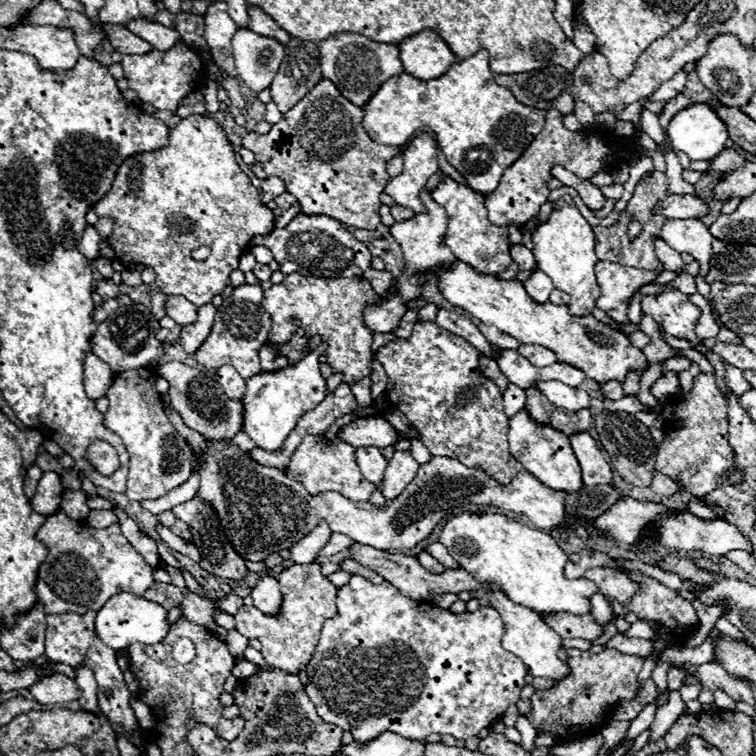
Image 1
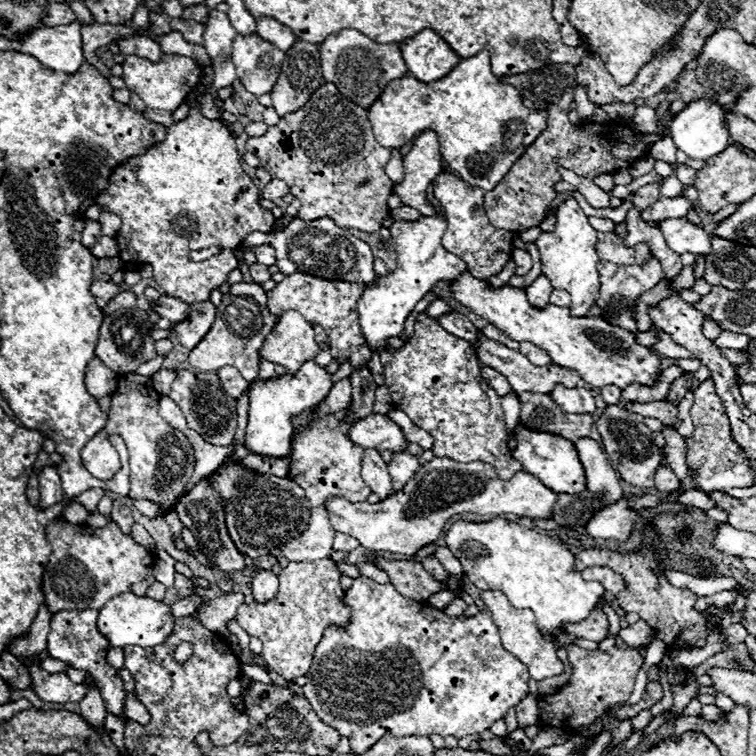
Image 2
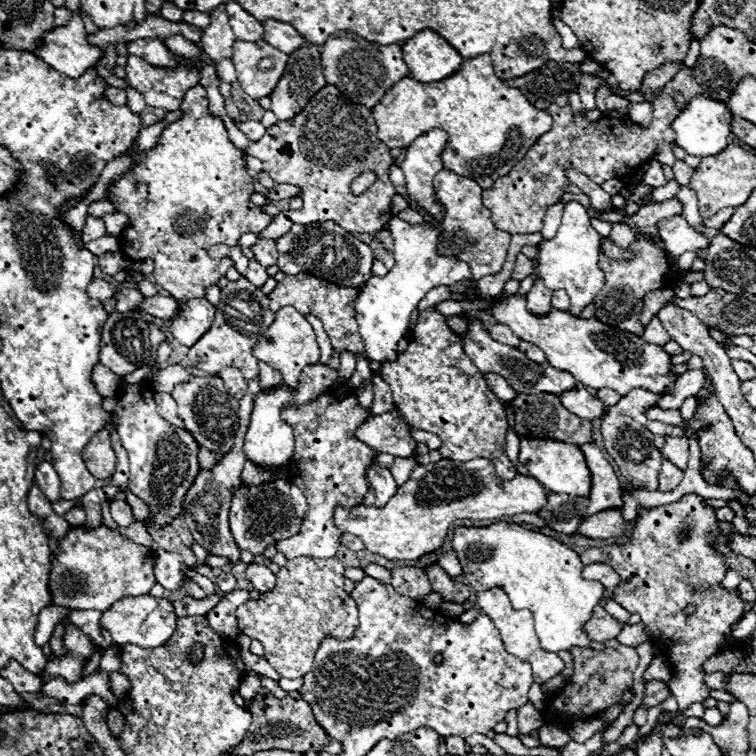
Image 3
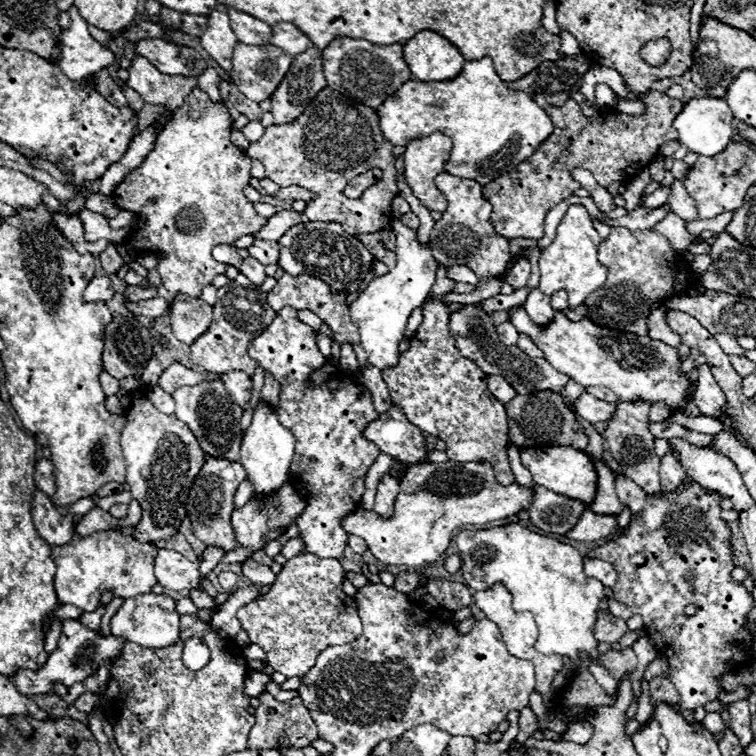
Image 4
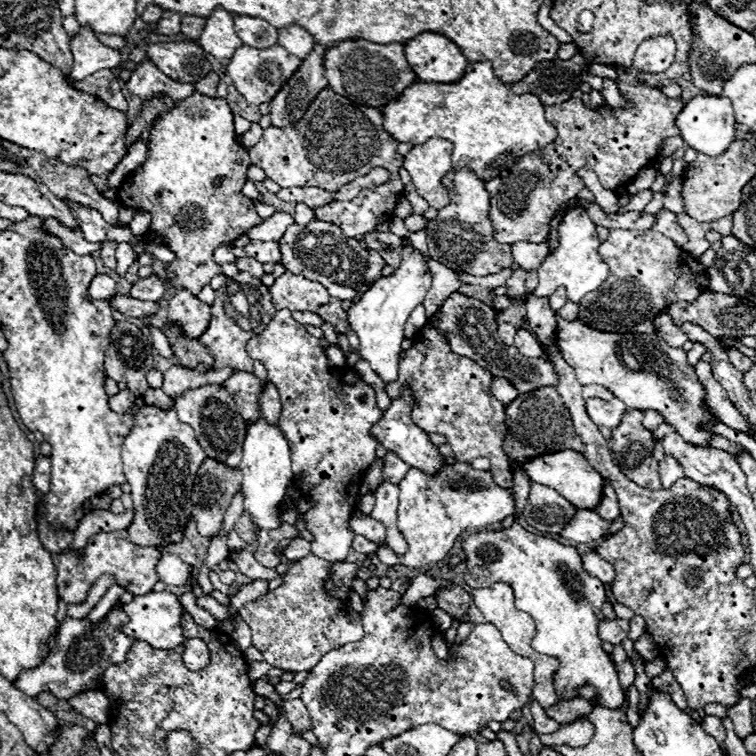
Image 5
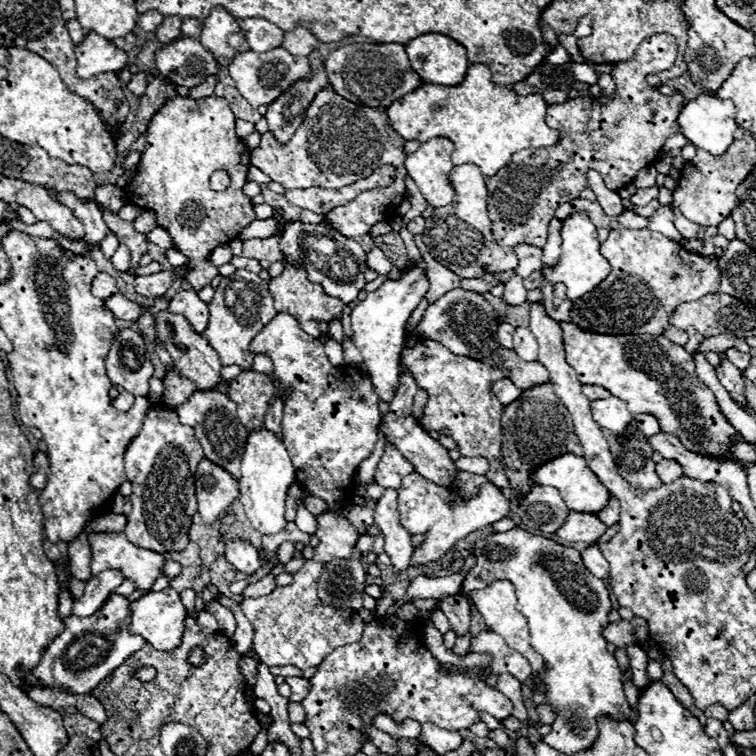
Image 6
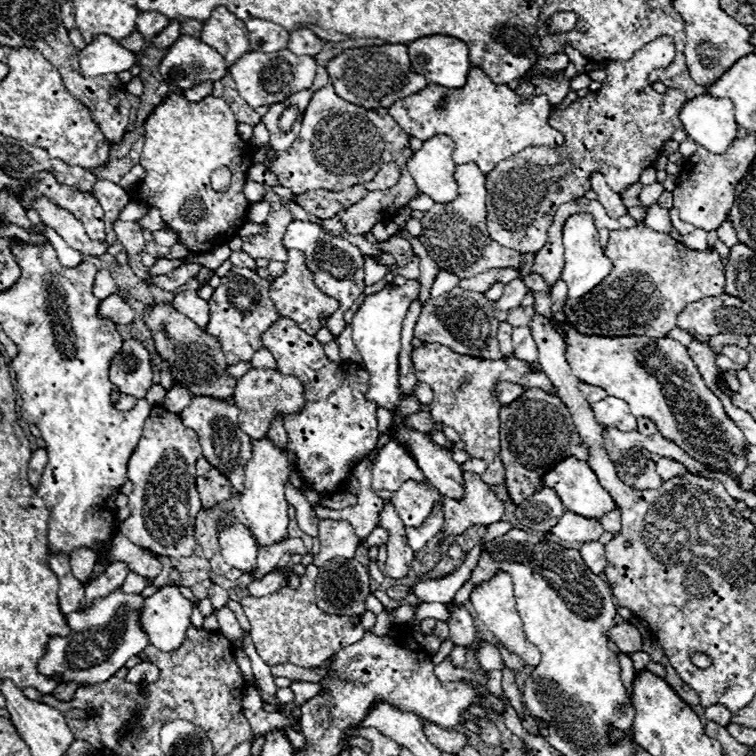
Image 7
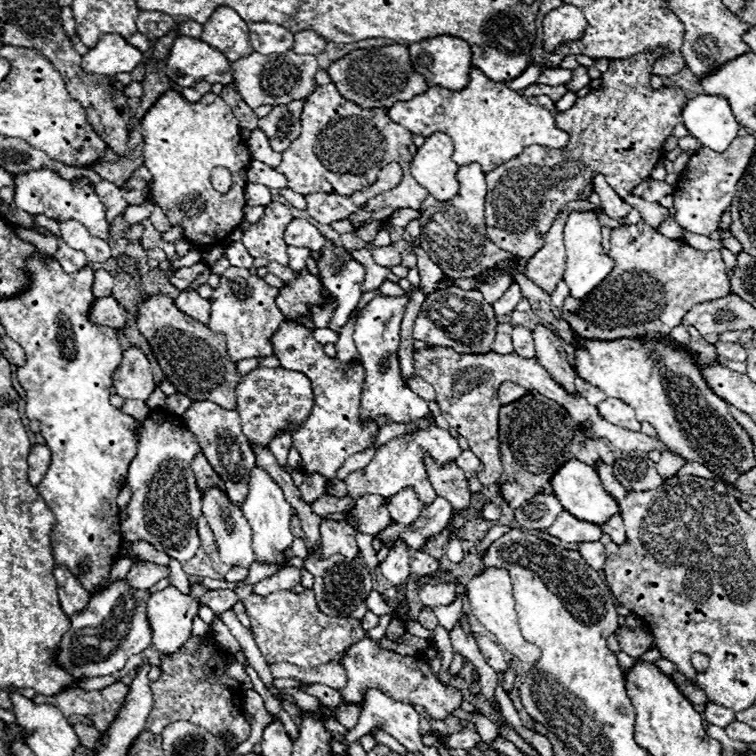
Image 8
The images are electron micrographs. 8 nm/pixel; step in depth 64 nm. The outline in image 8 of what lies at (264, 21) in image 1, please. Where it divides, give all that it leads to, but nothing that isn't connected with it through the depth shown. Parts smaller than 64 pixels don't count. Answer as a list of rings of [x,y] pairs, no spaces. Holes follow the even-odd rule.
[[[304,30],[304,32],[298,32],[298,34],[294,34],[294,46],[292,46],[292,50],[296,52],[296,54],[312,54],[312,56],[318,56],[322,50],[324,50],[324,46],[326,46],[326,38],[322,38],[322,36],[318,36],[316,32],[312,32],[312,30]]]

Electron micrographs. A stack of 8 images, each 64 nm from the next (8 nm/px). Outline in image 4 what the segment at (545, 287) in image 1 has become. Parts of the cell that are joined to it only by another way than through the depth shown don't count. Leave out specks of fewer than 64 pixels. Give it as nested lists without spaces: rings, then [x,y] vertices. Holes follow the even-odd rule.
[[[538,288],[530,290],[528,300],[524,302],[524,310],[532,318],[532,322],[538,326],[546,326],[554,318],[554,310],[550,306],[550,296],[542,294]]]

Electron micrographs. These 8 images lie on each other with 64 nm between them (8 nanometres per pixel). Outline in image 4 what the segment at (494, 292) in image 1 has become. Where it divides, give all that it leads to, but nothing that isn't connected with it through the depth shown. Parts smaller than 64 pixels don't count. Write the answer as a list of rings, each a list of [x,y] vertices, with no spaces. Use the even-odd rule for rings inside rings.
[[[516,306],[510,322],[520,334],[530,336],[530,340],[540,346],[544,358],[558,372],[568,374],[582,386],[610,388],[622,402],[664,402],[670,406],[670,414],[684,412],[688,400],[692,400],[692,394],[686,392],[690,380],[686,378],[686,372],[680,372],[682,362],[678,348],[670,348],[660,340],[652,340],[648,336],[632,336],[628,332],[612,332],[608,328],[592,324],[586,318],[572,322],[562,312],[556,312],[554,320],[546,328],[536,328],[522,306]]]

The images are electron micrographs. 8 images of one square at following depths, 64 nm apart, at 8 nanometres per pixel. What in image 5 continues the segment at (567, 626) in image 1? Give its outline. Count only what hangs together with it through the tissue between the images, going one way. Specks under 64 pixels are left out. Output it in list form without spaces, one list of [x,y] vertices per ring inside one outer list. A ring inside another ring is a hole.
[[[602,620],[600,622],[600,628],[598,628],[598,634],[604,642],[610,642],[610,644],[622,644],[628,634],[630,634],[630,622],[628,620]]]

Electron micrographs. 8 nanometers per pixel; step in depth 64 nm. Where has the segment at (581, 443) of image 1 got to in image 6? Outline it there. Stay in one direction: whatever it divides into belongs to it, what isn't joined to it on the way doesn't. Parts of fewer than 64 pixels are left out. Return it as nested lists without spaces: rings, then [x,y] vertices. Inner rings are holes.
[[[610,498],[610,504],[598,514],[598,518],[600,518],[608,528],[614,526],[614,524],[618,522],[618,518],[620,518],[620,504],[618,504],[618,500]]]

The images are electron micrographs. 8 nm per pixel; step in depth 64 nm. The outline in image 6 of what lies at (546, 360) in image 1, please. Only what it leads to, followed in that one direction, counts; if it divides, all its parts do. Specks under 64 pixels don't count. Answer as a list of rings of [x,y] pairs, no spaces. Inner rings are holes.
[[[518,326],[514,332],[514,350],[522,360],[538,360],[538,342],[530,328]]]

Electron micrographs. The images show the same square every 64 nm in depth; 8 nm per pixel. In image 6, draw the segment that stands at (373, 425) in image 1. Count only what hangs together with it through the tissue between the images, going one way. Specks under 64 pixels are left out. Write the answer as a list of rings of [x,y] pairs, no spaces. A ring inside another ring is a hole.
[[[408,370],[400,372],[398,392],[396,392],[394,400],[390,402],[390,412],[386,414],[380,430],[382,430],[384,438],[386,438],[386,442],[392,444],[392,446],[396,446],[396,448],[402,452],[402,456],[406,456],[406,458],[412,462],[414,470],[416,470],[420,476],[432,480],[434,484],[440,484],[440,486],[452,490],[452,484],[456,482],[456,472],[458,472],[458,468],[454,466],[454,460],[448,456],[448,450],[446,450],[442,444],[438,444],[434,438],[430,438],[428,432],[426,432],[424,428],[420,428],[420,426],[416,424],[416,420],[410,416],[412,398],[414,398],[416,390],[418,390],[418,386],[416,386],[416,380],[412,378],[412,374],[410,374]]]

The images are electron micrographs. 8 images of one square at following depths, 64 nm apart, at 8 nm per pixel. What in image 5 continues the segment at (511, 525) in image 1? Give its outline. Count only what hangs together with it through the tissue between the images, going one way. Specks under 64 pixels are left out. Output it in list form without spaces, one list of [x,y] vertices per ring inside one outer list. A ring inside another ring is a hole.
[[[518,522],[508,530],[470,534],[462,546],[466,552],[466,584],[470,588],[484,588],[494,582],[508,582],[516,596],[516,608],[532,616],[536,624],[532,648],[560,662],[552,676],[558,700],[578,698],[578,688],[590,684],[598,692],[594,704],[618,710],[624,704],[624,690],[618,682],[614,662],[610,654],[602,650],[604,642],[598,636],[598,624],[604,620],[602,606],[606,604],[606,588],[582,568],[578,550],[552,538],[526,532]]]

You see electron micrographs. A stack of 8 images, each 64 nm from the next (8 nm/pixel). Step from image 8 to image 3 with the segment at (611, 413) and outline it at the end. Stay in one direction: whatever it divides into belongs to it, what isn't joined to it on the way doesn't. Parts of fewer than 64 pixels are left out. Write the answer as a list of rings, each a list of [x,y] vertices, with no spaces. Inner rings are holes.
[[[580,388],[580,390],[574,390],[574,392],[560,392],[558,398],[568,412],[572,412],[572,414],[584,418],[584,420],[602,418],[606,414],[606,404],[602,404],[586,388]]]

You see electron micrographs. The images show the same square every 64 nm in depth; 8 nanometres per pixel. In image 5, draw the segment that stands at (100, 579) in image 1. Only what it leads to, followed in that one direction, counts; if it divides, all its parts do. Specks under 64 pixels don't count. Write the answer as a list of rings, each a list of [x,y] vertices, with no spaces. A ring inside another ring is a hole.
[[[126,530],[118,532],[102,532],[90,536],[86,548],[76,554],[70,550],[64,550],[54,556],[54,566],[58,570],[56,586],[58,586],[58,596],[60,600],[66,600],[68,604],[78,604],[84,602],[90,586],[100,574],[114,574],[120,586],[126,586],[126,592],[132,594],[146,594],[152,592],[152,586],[158,582],[156,574],[156,564],[160,560],[160,550],[150,548],[150,546],[136,546],[128,540]],[[82,554],[82,558],[80,558]]]

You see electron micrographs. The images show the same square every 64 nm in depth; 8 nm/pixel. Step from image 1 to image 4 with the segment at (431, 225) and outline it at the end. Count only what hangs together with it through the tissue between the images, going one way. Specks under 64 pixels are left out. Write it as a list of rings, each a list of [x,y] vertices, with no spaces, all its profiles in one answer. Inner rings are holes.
[[[398,218],[392,222],[392,230],[396,232],[396,268],[392,268],[388,274],[378,276],[368,284],[364,292],[358,294],[358,298],[350,304],[350,316],[360,332],[360,344],[368,356],[370,366],[376,366],[378,370],[392,368],[398,364],[400,358],[400,340],[406,332],[408,316],[414,308],[422,306],[426,300],[434,278],[436,278],[436,266],[432,252],[428,246],[420,246],[416,242],[416,230],[406,228]],[[452,266],[448,268],[448,276],[456,282],[464,282],[464,284],[478,284],[480,282],[480,276],[476,276],[474,272],[470,272],[468,266]]]

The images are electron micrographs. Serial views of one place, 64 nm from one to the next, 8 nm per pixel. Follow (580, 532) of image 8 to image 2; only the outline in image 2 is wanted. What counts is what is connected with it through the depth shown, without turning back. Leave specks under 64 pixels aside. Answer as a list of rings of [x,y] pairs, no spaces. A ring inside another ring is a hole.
[[[622,498],[620,502],[616,502],[612,506],[606,506],[598,514],[594,514],[586,522],[584,530],[592,538],[626,540],[632,532],[632,524],[634,524],[636,516],[638,516],[638,512],[630,512],[626,498]]]

